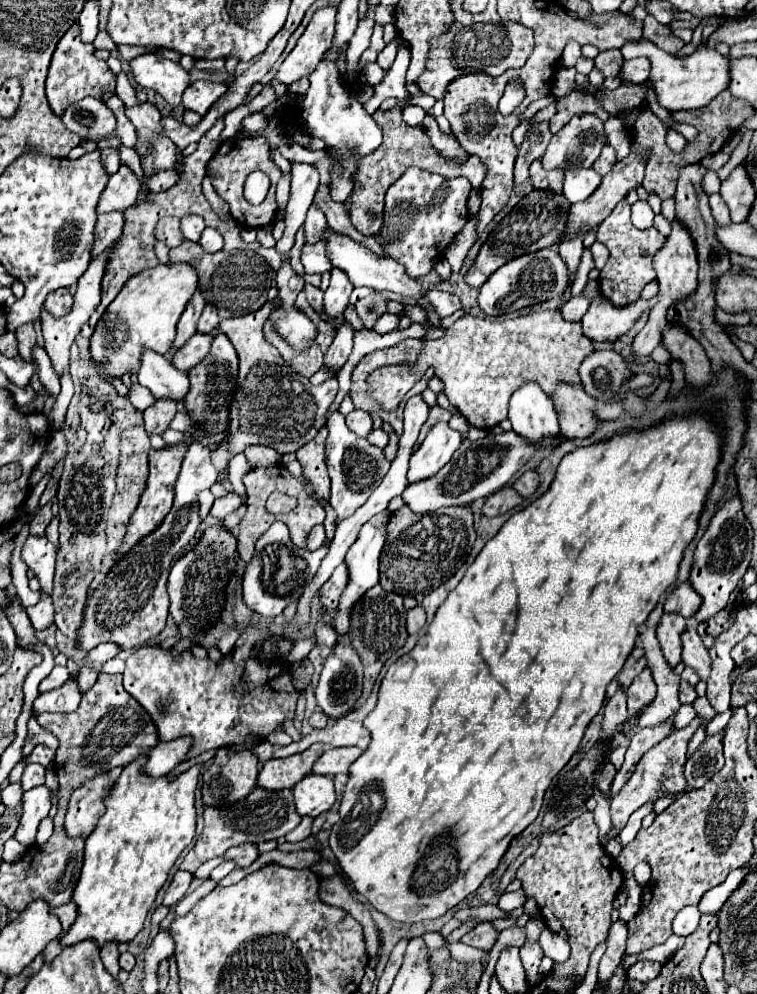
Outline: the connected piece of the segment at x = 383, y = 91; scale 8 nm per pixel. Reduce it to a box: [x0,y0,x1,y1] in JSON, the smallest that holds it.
[364,41,410,113]

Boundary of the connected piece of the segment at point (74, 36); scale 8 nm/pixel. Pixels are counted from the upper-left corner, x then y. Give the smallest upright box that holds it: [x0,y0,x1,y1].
[46,25,116,115]

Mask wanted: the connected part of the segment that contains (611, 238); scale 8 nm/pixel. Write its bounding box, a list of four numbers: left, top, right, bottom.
[596,199,664,305]

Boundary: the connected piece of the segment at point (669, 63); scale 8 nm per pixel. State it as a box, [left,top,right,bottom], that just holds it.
[620,39,730,111]

